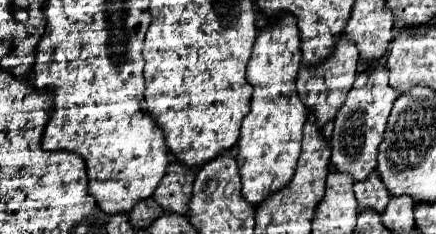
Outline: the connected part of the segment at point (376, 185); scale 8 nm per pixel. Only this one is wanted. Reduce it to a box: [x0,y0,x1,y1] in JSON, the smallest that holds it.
[354,171,388,211]

